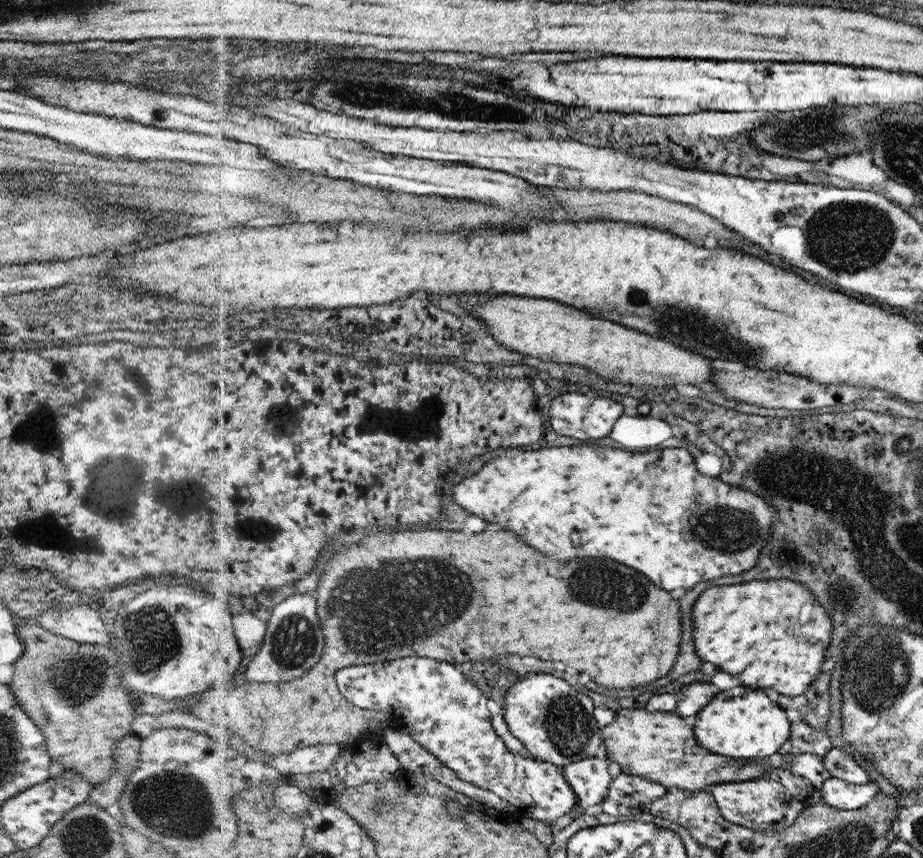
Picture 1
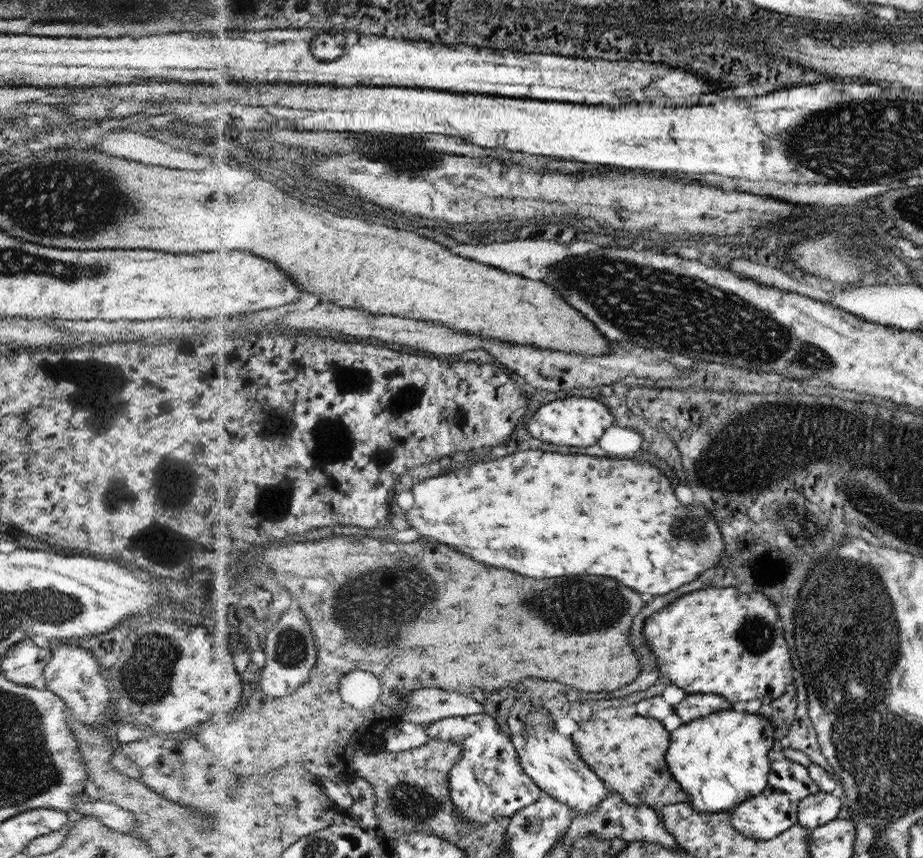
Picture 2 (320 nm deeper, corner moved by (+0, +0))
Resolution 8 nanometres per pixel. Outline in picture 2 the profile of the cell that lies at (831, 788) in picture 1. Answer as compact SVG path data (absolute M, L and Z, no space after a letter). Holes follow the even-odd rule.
M818 791L802 798L796 806L796 824L811 831L835 819L841 808L841 801L829 792Z

